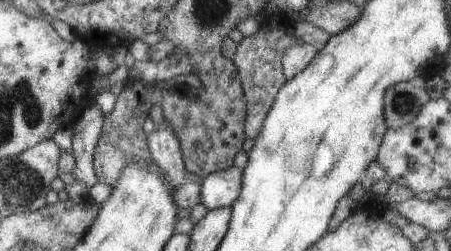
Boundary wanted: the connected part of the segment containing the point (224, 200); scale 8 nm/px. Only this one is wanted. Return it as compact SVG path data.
M234 165L208 174L200 184L200 204L207 211L230 207L236 200L242 184L242 171Z

